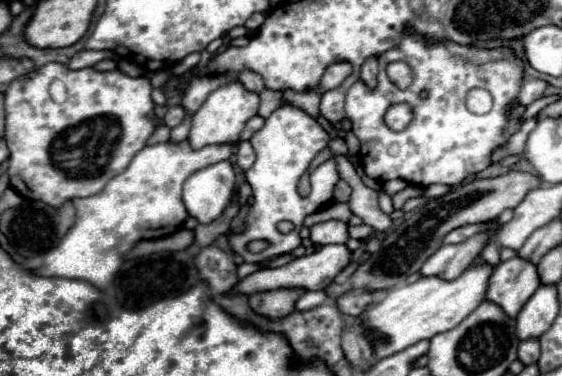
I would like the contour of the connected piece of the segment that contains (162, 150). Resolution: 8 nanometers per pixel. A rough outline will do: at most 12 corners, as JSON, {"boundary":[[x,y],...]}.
{"boundary":[[145,146],[37,276],[105,292],[139,240],[183,226],[183,182],[233,146]]}

